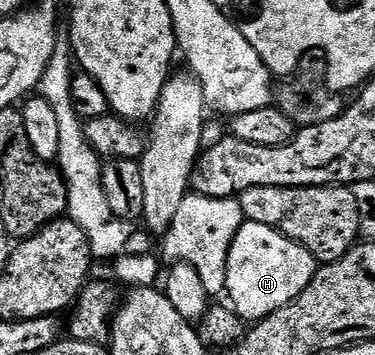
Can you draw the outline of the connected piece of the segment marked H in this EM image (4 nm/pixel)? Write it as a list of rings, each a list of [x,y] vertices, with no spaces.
[[[243,222],[230,245],[226,295],[246,321],[259,321],[294,301],[316,276],[318,264],[305,247],[287,239],[275,227]]]

